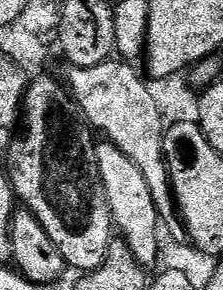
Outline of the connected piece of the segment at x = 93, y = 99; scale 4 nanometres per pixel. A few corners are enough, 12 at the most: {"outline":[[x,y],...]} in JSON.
{"outline":[[136,65],[74,66],[86,122],[143,172],[166,227],[178,225],[166,127]]}

